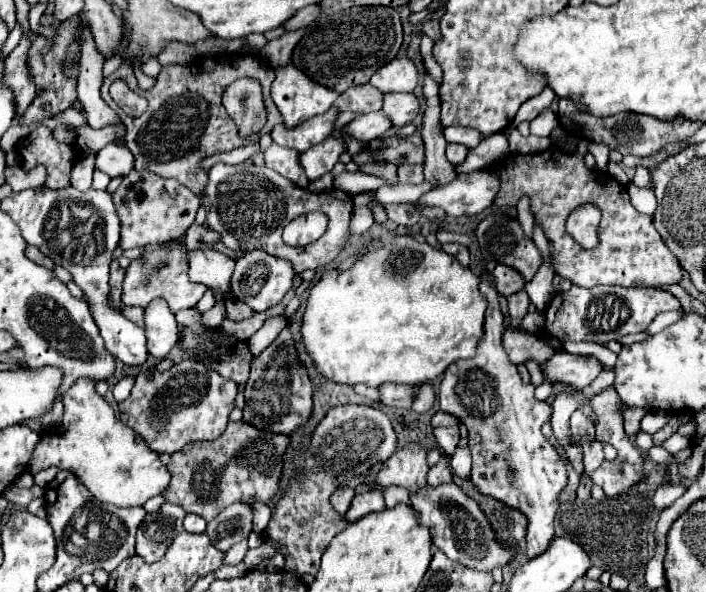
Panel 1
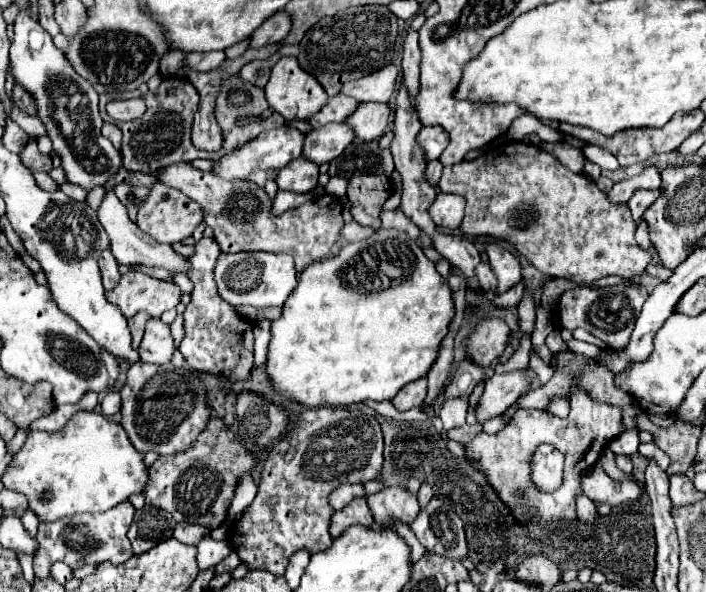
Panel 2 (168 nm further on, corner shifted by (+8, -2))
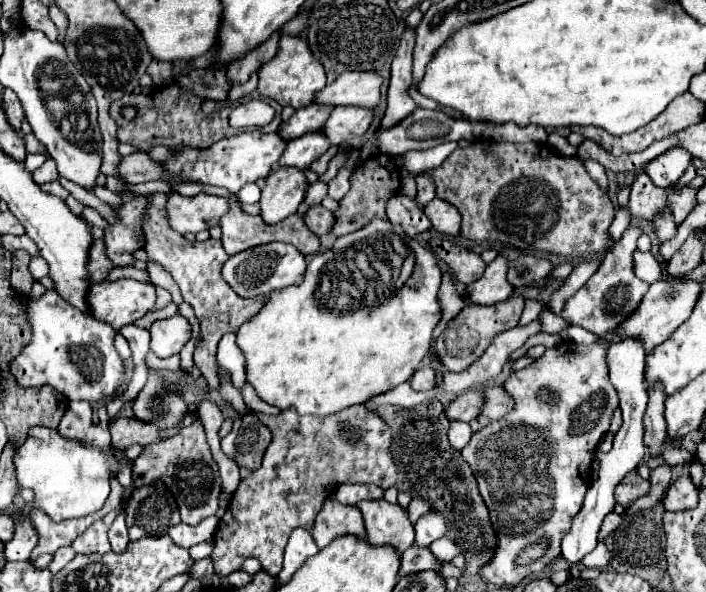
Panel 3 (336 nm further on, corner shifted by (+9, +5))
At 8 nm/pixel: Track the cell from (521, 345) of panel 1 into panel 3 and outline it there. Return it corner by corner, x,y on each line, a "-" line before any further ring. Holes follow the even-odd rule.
510,297
504,303
496,303
490,307
480,307
480,305
468,305
460,311
458,317
452,319
452,323
468,325
474,327
474,331
480,335
480,353
492,343
492,339
518,325
520,315
524,309
524,299
522,297

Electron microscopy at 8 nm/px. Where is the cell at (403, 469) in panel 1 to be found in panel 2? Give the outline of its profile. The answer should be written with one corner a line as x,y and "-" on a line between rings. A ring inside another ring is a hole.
385,486
381,492
367,496
367,504
379,526
391,524
393,518
401,518
409,524
421,510
417,494
403,486

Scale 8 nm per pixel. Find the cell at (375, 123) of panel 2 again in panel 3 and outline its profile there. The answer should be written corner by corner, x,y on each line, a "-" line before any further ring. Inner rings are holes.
336,107
320,129
330,145
340,147
342,143
360,145
370,131
372,111
364,107

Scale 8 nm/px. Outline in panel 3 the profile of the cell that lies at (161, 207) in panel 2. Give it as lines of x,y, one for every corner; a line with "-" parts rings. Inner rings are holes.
176,191
168,193
168,219
172,229
182,235
216,227
224,213
228,213
226,197
208,193
182,197

